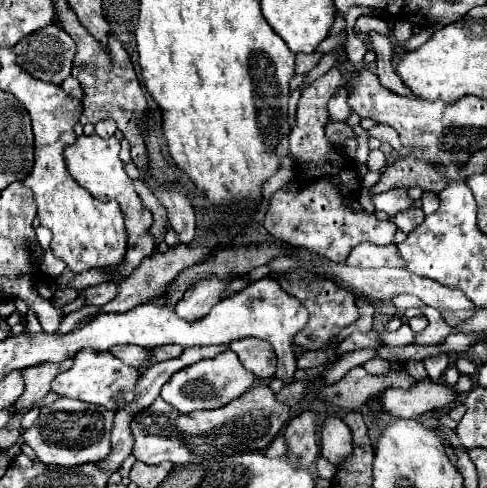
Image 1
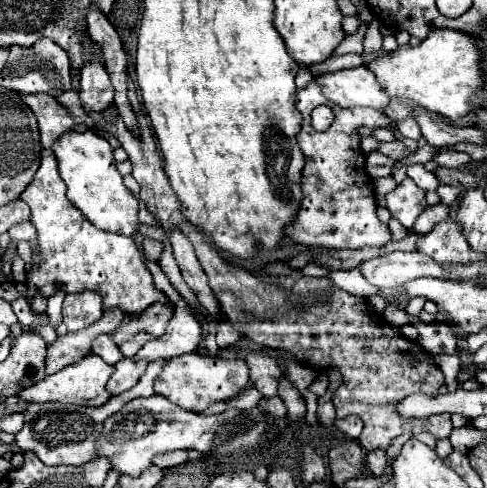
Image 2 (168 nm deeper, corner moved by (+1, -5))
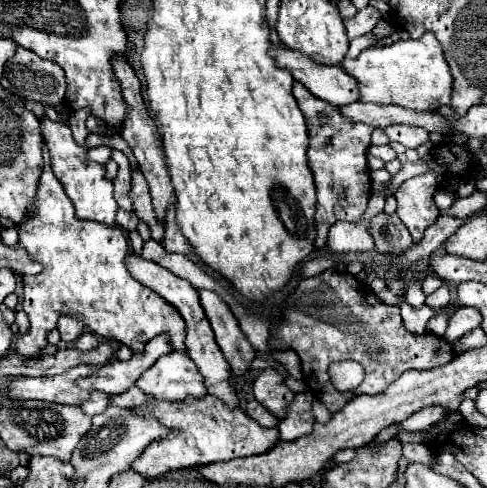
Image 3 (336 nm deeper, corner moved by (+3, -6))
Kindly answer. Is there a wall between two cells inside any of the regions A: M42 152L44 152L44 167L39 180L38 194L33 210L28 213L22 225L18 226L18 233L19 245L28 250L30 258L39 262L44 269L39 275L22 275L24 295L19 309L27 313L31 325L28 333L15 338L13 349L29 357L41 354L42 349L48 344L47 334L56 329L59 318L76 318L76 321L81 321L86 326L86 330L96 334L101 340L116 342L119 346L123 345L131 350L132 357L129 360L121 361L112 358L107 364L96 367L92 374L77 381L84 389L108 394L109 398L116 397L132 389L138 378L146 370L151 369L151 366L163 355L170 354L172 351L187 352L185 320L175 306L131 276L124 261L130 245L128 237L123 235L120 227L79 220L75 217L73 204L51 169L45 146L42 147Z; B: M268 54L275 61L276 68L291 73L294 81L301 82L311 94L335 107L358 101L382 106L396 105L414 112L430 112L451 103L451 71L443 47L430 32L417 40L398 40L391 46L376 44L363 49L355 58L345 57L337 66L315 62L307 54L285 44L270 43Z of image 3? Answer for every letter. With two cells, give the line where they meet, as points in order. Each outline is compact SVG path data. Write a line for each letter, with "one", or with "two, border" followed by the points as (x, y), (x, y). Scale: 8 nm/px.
A: two, border (172, 350), (168, 337), (161, 333), (144, 346), (143, 353), (132, 355)
B: two, border (339, 65), (356, 81), (358, 101)

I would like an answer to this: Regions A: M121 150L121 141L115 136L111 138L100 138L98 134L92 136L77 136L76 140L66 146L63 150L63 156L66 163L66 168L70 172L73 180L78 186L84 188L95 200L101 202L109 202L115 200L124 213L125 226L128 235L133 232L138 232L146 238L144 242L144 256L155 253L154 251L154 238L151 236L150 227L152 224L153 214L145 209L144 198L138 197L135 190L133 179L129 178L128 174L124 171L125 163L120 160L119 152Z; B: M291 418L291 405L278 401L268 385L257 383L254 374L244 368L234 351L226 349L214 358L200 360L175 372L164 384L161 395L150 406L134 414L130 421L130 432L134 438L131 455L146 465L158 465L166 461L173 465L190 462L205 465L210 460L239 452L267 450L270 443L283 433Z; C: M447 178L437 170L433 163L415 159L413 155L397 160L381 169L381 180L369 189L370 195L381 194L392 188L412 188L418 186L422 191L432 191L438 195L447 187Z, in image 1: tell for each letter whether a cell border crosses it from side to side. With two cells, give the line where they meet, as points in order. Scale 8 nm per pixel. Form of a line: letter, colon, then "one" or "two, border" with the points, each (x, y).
A: one
B: two, border (256, 382), (235, 399), (213, 409), (194, 409), (181, 413), (160, 397)
C: one

